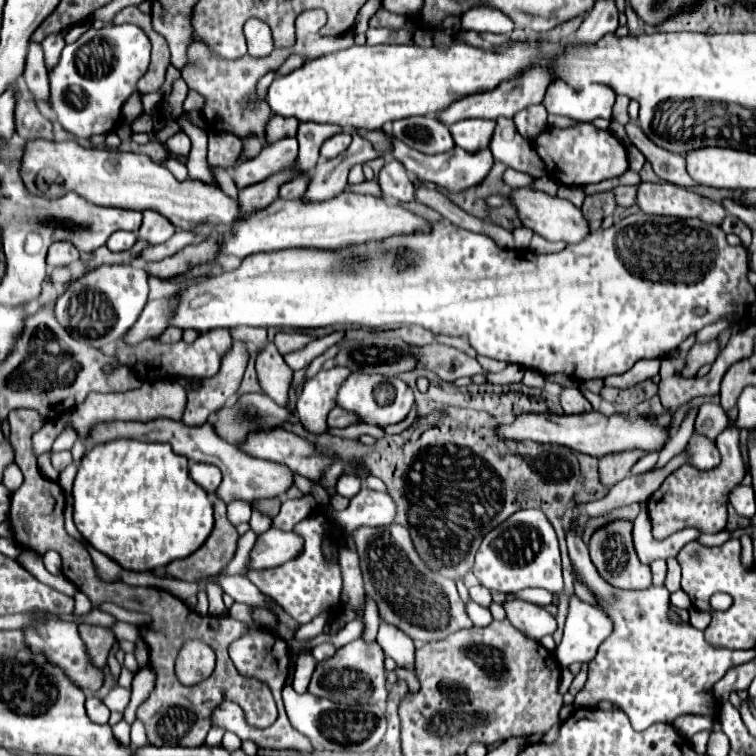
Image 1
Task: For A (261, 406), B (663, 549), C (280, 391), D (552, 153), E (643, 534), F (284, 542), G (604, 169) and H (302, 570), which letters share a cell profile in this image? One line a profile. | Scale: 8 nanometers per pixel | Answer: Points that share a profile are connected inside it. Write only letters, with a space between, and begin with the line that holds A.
A
B E
C
D G
F
H

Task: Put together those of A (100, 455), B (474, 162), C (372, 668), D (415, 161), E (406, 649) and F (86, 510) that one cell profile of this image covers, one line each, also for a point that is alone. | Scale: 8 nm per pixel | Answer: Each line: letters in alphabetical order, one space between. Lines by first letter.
A F
B D
C
E

